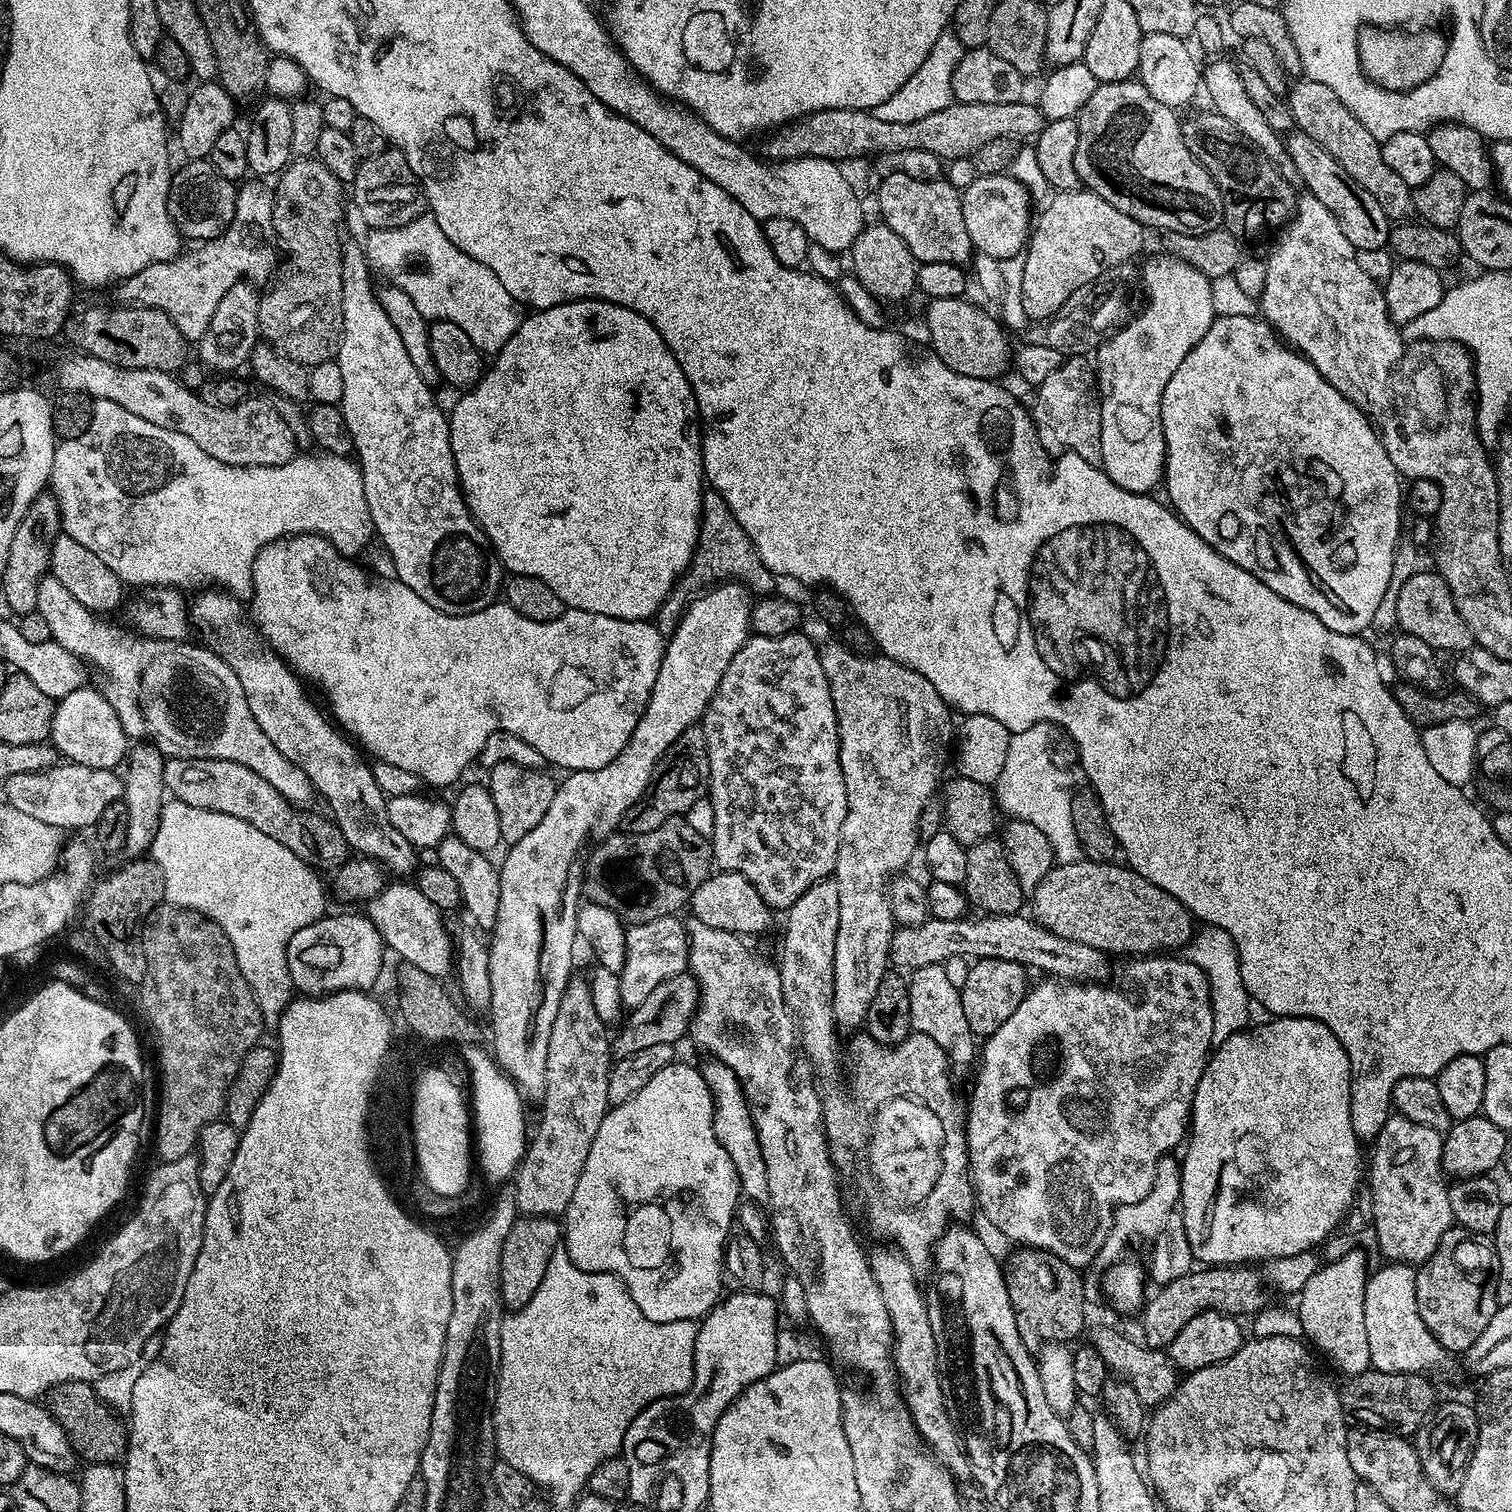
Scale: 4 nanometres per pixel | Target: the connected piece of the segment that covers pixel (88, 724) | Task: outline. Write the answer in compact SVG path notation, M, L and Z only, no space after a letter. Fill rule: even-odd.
M85 686L66 694L52 714L50 743L65 761L91 768L119 769L130 751L130 741L114 714L114 708L96 686Z

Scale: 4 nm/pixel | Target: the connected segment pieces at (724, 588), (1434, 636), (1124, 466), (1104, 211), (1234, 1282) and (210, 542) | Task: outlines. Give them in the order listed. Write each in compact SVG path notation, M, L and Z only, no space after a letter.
M725 582L709 588L695 597L684 616L678 622L678 630L667 637L664 645L662 666L658 670L658 682L646 702L646 710L630 734L630 742L618 754L614 762L598 770L568 772L565 780L557 783L554 799L542 814L542 822L526 834L518 843L507 849L504 861L499 861L500 893L498 894L498 918L490 930L492 944L487 945L488 965L490 966L490 1002L487 1015L492 1015L492 1045L490 1051L501 1071L516 1084L525 1101L543 1101L546 1090L546 1054L550 1050L550 1030L554 1030L554 1018L558 1018L558 1006L569 980L573 979L572 947L578 944L576 915L582 905L582 885L588 839L596 828L597 841L605 840L623 825L628 808L642 798L652 781L652 771L656 763L664 757L664 752L674 746L674 742L687 730L699 725L704 719L704 711L714 698L718 682L730 658L742 650L748 641L752 622L753 593L743 584Z
M1418 571L1412 578L1407 579L1405 585L1401 586L1397 602L1397 622L1401 633L1409 632L1422 638L1426 646L1435 648L1441 653L1459 654L1473 647L1474 641L1470 630L1466 622L1462 622L1462 614L1458 614L1458 606L1450 594L1450 586L1446 586L1439 572Z
M1163 255L1152 256L1144 264L1144 288L1149 296L1144 312L1137 311L1094 353L1102 410L1102 470L1122 490L1145 494L1164 478L1162 390L1217 317L1210 299L1212 281L1177 256Z
M1087 190L1056 192L1042 209L1044 213L1037 218L1036 225L1032 228L1032 237L1028 240L1028 248L1024 252L1025 273L1022 279L1025 312L1036 322L1054 315L1074 290L1101 279L1107 268L1116 268L1119 264L1126 263L1131 256L1138 255L1146 235L1144 225L1130 218L1130 214L1122 214L1122 210L1110 206L1106 198L1098 198L1098 194Z
M1204 1266L1199 1270L1187 1272L1182 1278L1174 1278L1174 1282L1169 1284L1161 1284L1155 1289L1156 1293L1151 1293L1150 1299L1143 1305L1142 1315L1139 1317L1140 1328L1144 1331L1143 1343L1151 1349L1167 1349L1169 1344L1174 1342L1174 1338L1178 1334L1178 1330L1182 1330L1182 1326L1186 1326L1186 1322L1190 1322L1190 1318L1194 1318L1200 1312L1222 1312L1226 1316L1233 1318L1251 1318L1257 1312L1261 1312L1263 1308L1269 1307L1270 1297L1269 1289L1266 1287L1266 1281L1259 1271L1256 1272L1252 1266Z
M97 400L92 406L90 426L86 426L86 434L82 434L77 440L60 442L56 445L54 454L54 466L50 481L51 491L60 504L61 522L63 531L70 538L82 542L86 550L94 550L110 570L125 585L140 584L136 586L185 586L184 584L200 584L196 586L208 586L213 580L213 585L219 586L223 591L235 596L237 600L244 602L252 595L252 567L256 561L256 555L260 549L265 548L270 542L283 540L289 536L301 536L303 532L312 532L316 536L324 536L335 548L347 550L347 548L364 548L368 539L373 539L374 529L370 510L366 506L366 490L362 482L360 465L355 459L347 456L331 456L327 454L297 454L290 462L282 466L274 466L270 470L257 470L243 468L242 466L230 466L226 462L218 462L218 458L210 458L206 450L186 438L186 434L178 434L174 430L162 430L162 426L154 426L154 422L146 422L146 418L138 418L138 414L130 414L130 410L124 410L109 400Z

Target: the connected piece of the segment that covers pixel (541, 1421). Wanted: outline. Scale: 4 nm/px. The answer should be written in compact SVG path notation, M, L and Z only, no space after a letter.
M562 1246L554 1250L554 1254L550 1258L550 1266L546 1266L546 1275L542 1278L542 1283L538 1285L538 1290L534 1290L534 1296L521 1308L509 1311L500 1322L500 1368L496 1372L496 1401L492 1407L492 1425L496 1431L496 1451L499 1459L505 1464L514 1466L514 1470L522 1470L522 1474L526 1474L533 1480L537 1488L546 1490L547 1495L553 1501L557 1500L565 1506L571 1505L585 1491L590 1474L594 1472L594 1466L598 1466L602 1462L606 1462L612 1456L621 1455L624 1439L626 1438L626 1430L630 1426L630 1422L634 1422L634 1418L646 1406L650 1406L650 1402L661 1400L663 1396L677 1396L680 1392L687 1392L689 1386L692 1385L692 1359L694 1358L694 1342L696 1341L696 1329L698 1327L695 1320L679 1320L678 1322L650 1322L650 1318L646 1318L646 1314L642 1314L642 1310L638 1310L638 1302L634 1302L634 1298L630 1294L630 1290L626 1287L614 1272L587 1272L578 1266L574 1266L568 1257L568 1251Z

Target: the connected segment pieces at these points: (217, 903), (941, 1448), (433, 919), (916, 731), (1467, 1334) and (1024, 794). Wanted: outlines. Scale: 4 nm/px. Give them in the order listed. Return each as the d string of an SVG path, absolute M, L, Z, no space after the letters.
M169 799L163 810L160 811L160 825L152 839L150 856L162 870L164 900L167 903L175 904L178 908L194 910L198 914L210 918L218 926L222 926L226 938L230 938L230 946L234 946L234 958L238 958L238 970L242 970L242 978L246 978L246 982L258 1002L265 1029L279 1029L280 1015L284 1013L284 1007L294 999L294 987L291 982L290 970L287 969L287 943L290 942L291 935L295 931L310 926L311 923L323 917L326 912L324 909L324 884L316 877L315 870L311 868L313 865L307 860L298 858L298 854L294 854L294 850L286 850L286 846L282 846L282 842L269 838L267 834L262 834L262 830L254 830L254 826L250 826L250 822L242 822L242 818L230 818L230 814L218 814L214 810L186 806L186 802L173 799Z
M880 1246L876 1253L868 1256L874 1282L878 1282L882 1302L886 1302L886 1314L892 1323L892 1362L896 1366L896 1379L904 1404L916 1427L921 1441L930 1449L933 1456L947 1468L957 1480L972 1480L972 1467L964 1452L964 1443L952 1425L946 1410L946 1398L942 1394L942 1382L938 1370L938 1358L934 1346L934 1330L930 1330L928 1305L925 1293L916 1285L917 1269L910 1266L904 1253L892 1246Z
M392 882L367 901L366 915L372 920L383 940L385 949L397 952L405 964L413 964L419 970L444 978L454 968L454 940L444 929L445 917L434 902L428 901L412 882Z
M844 642L838 644L823 645L820 648L820 661L822 662L822 670L826 673L826 682L830 682L830 698L834 698L834 710L838 718L838 734L840 735L840 765L842 766L842 778L846 782L846 802L848 809L846 810L846 822L842 826L842 834L840 835L840 845L838 846L838 854L836 855L836 870L834 879L838 882L838 938L834 944L834 994L832 995L832 1019L841 1029L856 1028L865 1023L870 1010L870 1002L874 998L875 992L878 990L878 982L882 982L884 976L890 972L890 951L892 949L892 933L894 931L894 921L892 919L892 908L888 905L888 893L890 891L890 881L901 875L905 871L904 868L912 860L912 855L917 855L916 840L918 841L918 833L920 830L920 815L928 801L933 799L932 792L941 783L940 775L944 772L944 763L949 763L950 753L954 748L954 722L952 726L953 709L942 698L942 694L938 694L938 690L934 690L934 686L930 686L930 682L926 682L926 678L922 678L922 674L918 674L914 670L910 670L906 666L902 666L898 662L894 662L890 657L883 654L875 654L870 657L862 657L856 653L852 653Z
M1459 1226L1450 1227L1442 1234L1442 1242L1438 1242L1432 1257L1416 1268L1418 1314L1422 1314L1422 1322L1426 1322L1430 1334L1438 1338L1449 1354L1464 1354L1474 1346L1498 1307L1495 1263L1484 1264L1475 1242L1473 1233Z
M1032 722L1021 732L1011 733L1006 764L994 785L994 795L1001 813L1009 812L1009 817L1034 822L1034 826L1046 834L1056 855L1056 864L1072 864L1082 856L1078 834L1074 834L1074 818L1070 818L1073 789L1068 788L1067 774L1052 757L1052 736L1048 728L1047 723Z

